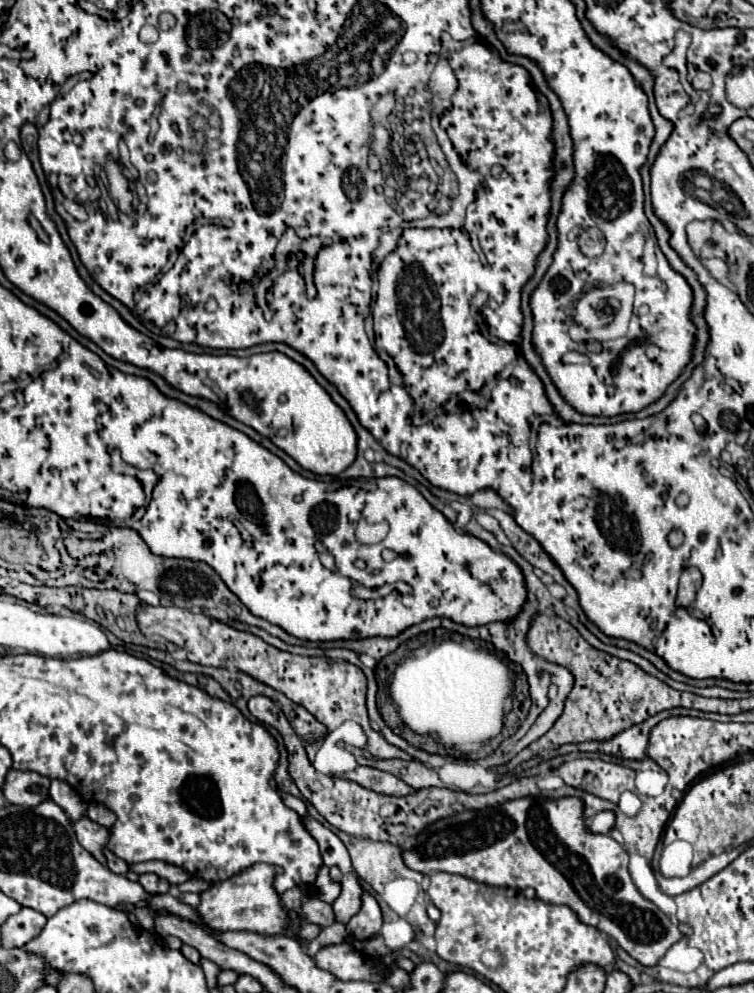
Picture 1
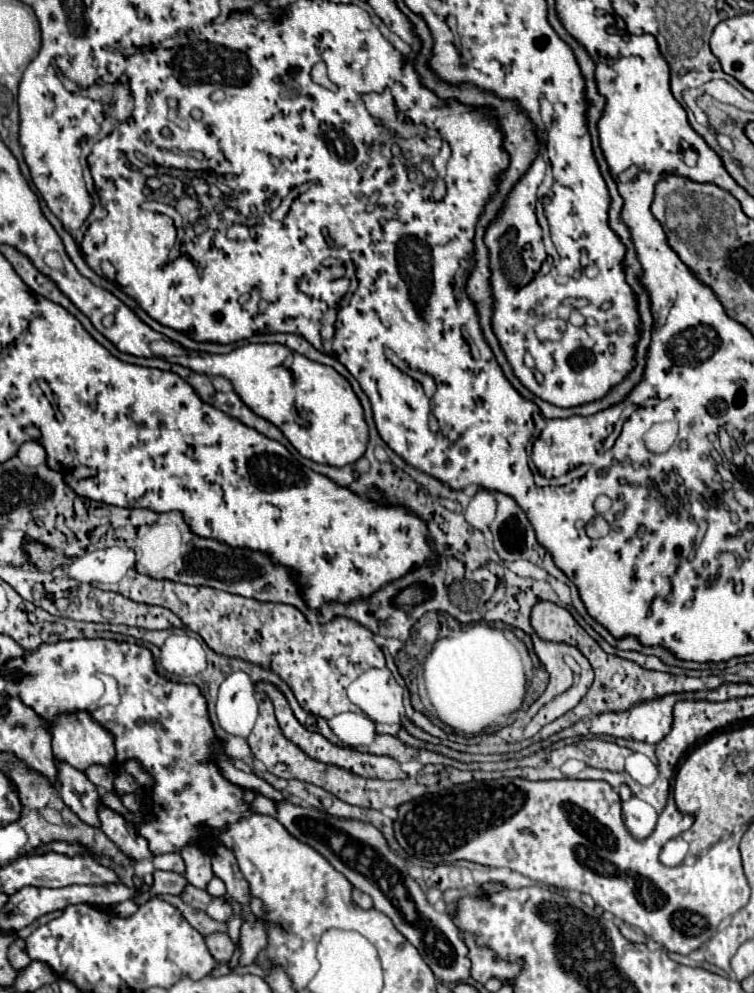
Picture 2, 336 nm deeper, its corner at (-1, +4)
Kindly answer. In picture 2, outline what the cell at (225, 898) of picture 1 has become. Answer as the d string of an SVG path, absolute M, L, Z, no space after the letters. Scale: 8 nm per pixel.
M216 898L208 904L206 914L218 922L226 922L232 916L232 906L226 902L226 898Z

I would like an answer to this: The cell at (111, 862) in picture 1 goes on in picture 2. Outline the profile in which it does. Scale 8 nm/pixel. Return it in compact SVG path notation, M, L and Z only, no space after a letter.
M56 760L58 780L60 780L60 796L70 806L78 818L90 826L100 826L98 820L98 790L86 778L84 772L68 766L66 762Z

